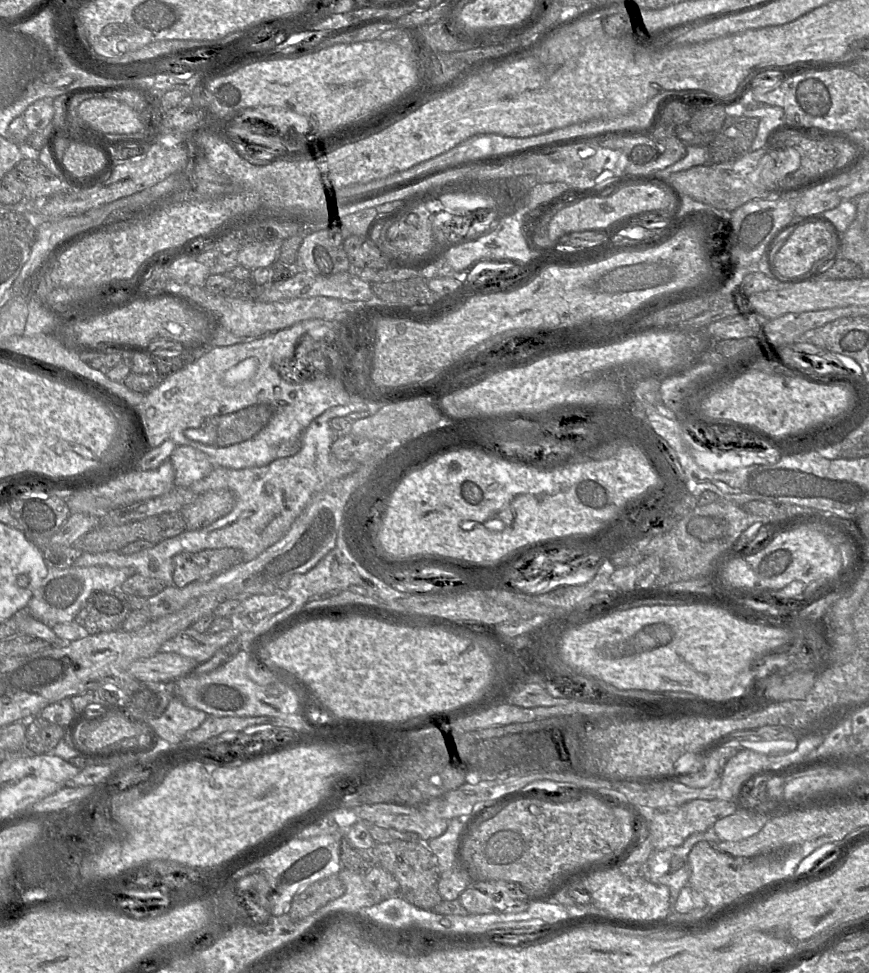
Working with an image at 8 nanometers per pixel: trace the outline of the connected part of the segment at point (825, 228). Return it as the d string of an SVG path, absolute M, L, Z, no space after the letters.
M812 222L798 227L785 242L777 244L769 253L769 263L775 278L783 283L801 282L823 258L831 256L835 236L831 227L822 222Z

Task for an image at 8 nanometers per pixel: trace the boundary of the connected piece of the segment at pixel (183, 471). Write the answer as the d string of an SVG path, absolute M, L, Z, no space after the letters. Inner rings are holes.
M177 446L169 460L175 471L175 486L190 487L214 468L204 452L191 446Z

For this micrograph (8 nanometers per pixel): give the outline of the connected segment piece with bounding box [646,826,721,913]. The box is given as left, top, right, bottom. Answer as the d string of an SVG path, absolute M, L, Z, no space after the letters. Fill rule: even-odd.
M713 826L691 834L680 846L654 850L646 860L648 881L665 885L670 890L670 913L677 912L675 903L691 876L689 853L700 841L721 842Z

